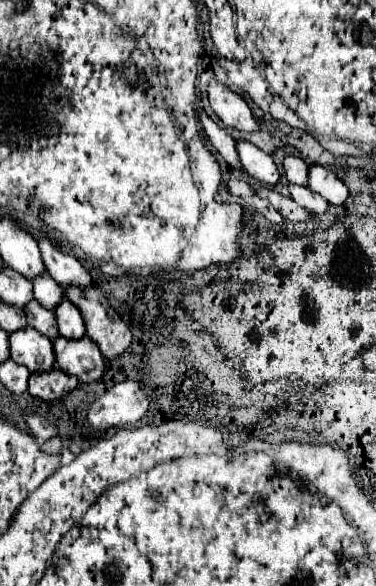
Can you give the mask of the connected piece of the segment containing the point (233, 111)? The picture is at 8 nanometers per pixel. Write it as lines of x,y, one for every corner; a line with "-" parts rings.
212,81
208,85
208,101
212,111
222,119
226,127
246,133
256,133
260,129
260,121
254,117
248,103
222,83

